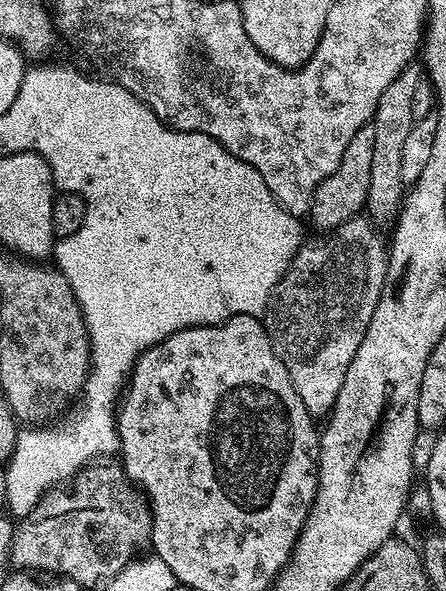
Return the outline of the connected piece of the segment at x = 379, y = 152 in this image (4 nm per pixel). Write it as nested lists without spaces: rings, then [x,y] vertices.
[[[413,62],[406,65],[402,74],[398,78],[394,78],[394,82],[390,82],[390,86],[386,86],[386,90],[382,90],[382,98],[378,98],[376,112],[370,121],[374,126],[374,155],[370,169],[370,190],[368,191],[366,212],[380,226],[391,225],[400,215],[400,206],[403,204],[406,195],[406,185],[402,178],[402,149],[413,124],[416,123],[414,118],[414,93],[418,91],[420,84],[425,83],[425,80],[425,69],[419,63]]]

